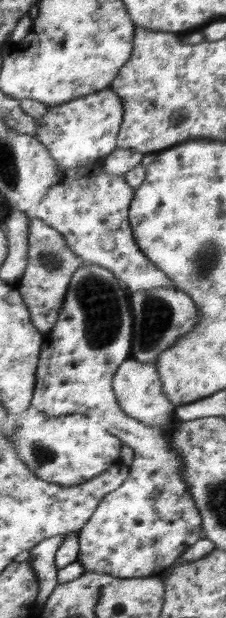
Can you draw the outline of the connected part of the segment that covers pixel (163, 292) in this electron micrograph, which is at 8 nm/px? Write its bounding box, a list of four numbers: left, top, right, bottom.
[132,286,199,363]

